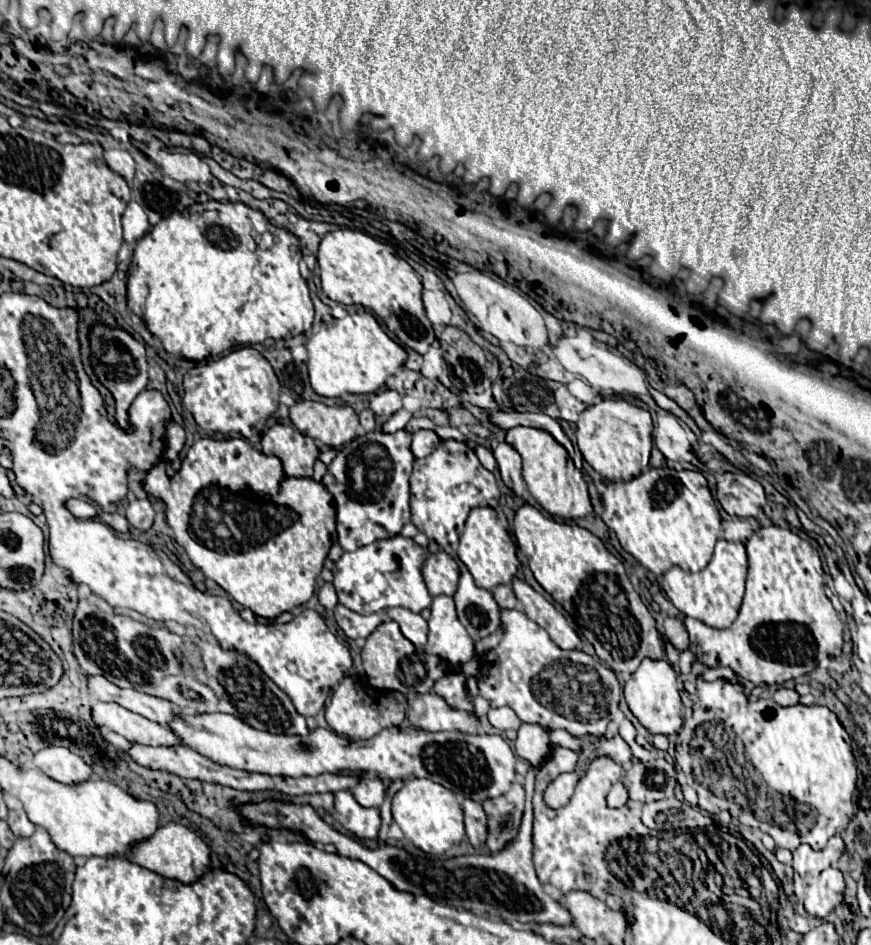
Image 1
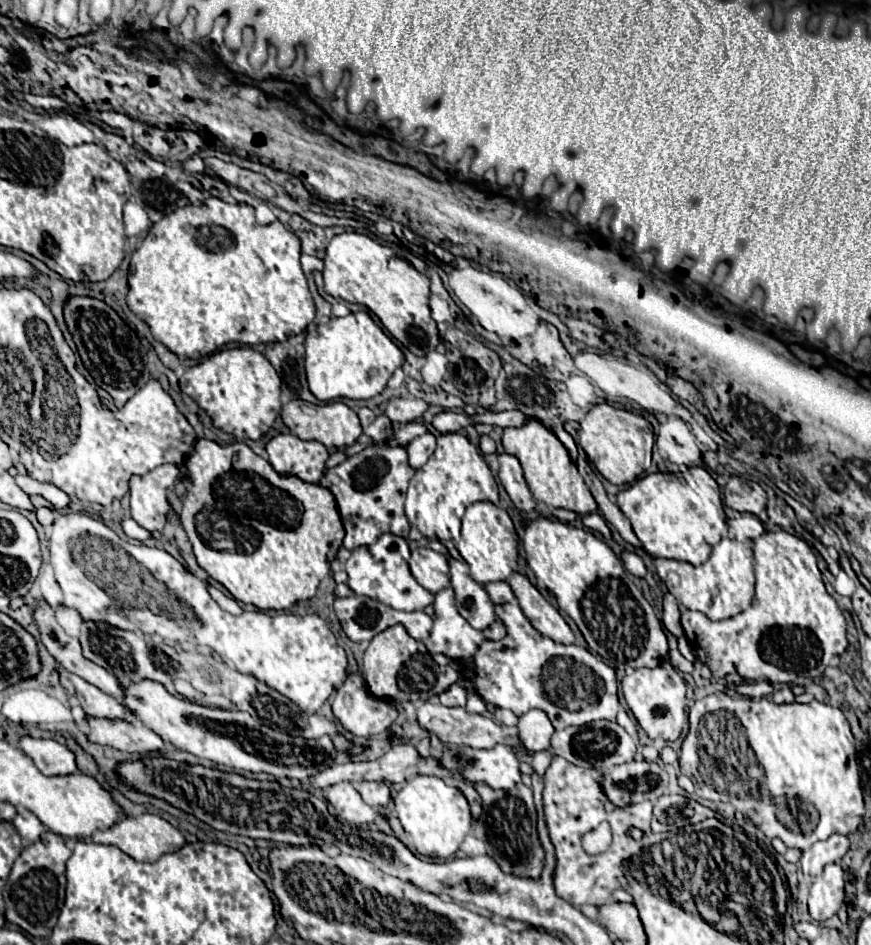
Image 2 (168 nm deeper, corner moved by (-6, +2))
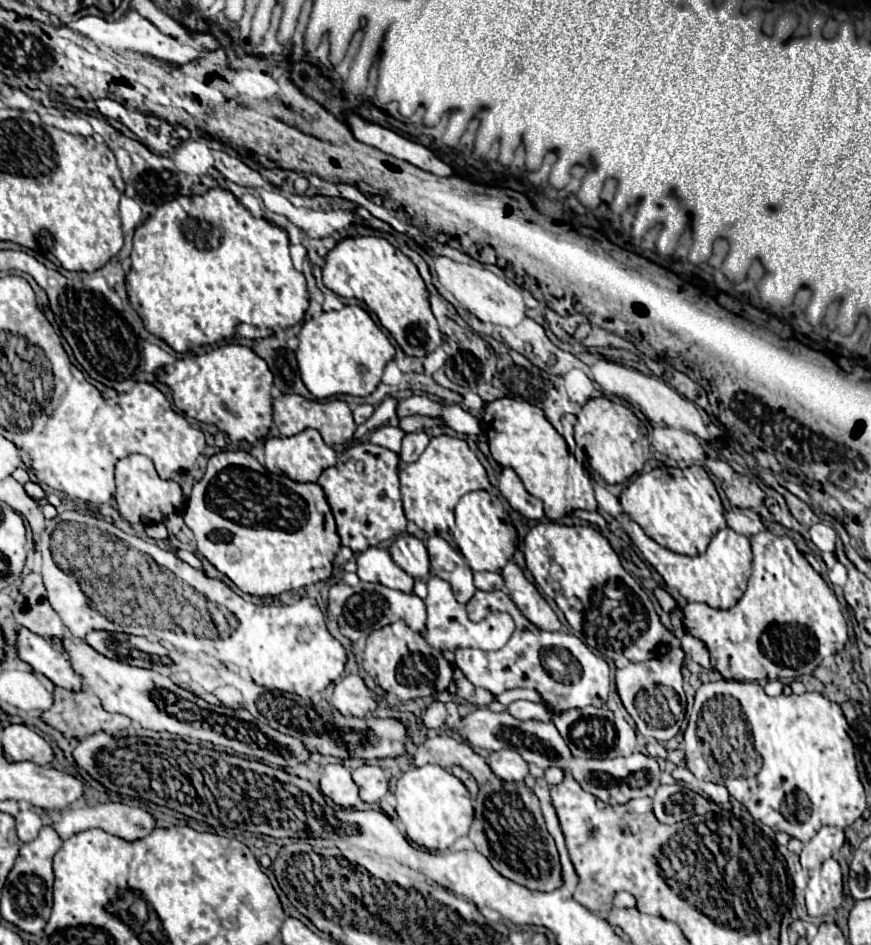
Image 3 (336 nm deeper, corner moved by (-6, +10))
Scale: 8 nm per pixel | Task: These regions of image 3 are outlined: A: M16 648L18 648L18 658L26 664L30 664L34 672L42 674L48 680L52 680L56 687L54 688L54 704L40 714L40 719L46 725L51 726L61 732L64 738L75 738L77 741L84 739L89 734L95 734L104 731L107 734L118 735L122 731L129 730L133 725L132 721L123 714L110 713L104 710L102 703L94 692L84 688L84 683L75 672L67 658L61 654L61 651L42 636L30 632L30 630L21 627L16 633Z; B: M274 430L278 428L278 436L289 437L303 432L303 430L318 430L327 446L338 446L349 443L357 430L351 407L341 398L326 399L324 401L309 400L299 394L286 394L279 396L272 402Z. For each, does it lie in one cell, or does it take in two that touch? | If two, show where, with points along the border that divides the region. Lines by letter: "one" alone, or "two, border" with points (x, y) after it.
A: two, border (56, 687), (66, 689), (83, 688)
B: one

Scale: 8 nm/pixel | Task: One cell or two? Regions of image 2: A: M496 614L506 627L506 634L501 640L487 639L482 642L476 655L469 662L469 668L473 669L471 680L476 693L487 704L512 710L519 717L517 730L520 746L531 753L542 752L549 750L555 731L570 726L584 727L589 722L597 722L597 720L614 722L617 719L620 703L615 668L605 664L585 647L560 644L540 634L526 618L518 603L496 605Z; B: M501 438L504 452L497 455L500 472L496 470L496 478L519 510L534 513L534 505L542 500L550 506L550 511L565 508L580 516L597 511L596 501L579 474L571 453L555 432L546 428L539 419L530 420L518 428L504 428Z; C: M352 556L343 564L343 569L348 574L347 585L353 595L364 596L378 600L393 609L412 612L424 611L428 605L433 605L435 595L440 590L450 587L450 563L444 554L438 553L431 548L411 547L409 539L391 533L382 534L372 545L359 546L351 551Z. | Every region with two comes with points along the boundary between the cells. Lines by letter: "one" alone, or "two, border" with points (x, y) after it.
A: two, border (519, 717), (530, 709), (540, 709), (555, 730)
B: two, border (504, 451), (511, 453), (519, 462), (527, 487), (536, 503)
C: two, border (412, 548), (408, 557), (410, 573), (434, 595)

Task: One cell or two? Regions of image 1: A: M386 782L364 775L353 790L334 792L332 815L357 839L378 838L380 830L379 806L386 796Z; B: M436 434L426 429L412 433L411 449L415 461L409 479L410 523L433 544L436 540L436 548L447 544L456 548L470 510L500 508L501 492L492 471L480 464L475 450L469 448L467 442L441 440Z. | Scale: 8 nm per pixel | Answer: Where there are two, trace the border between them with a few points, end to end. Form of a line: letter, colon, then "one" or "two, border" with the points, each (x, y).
A: two, border (351, 791), (355, 800), (361, 805), (366, 807), (375, 806), (377, 808)
B: two, border (441, 440), (430, 453), (415, 459)

